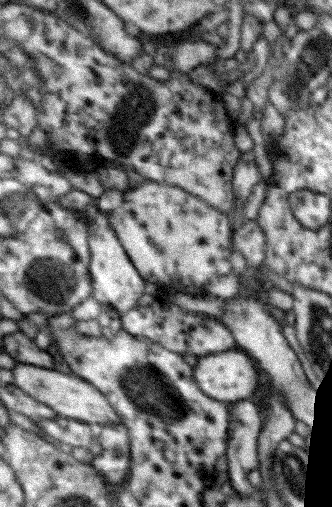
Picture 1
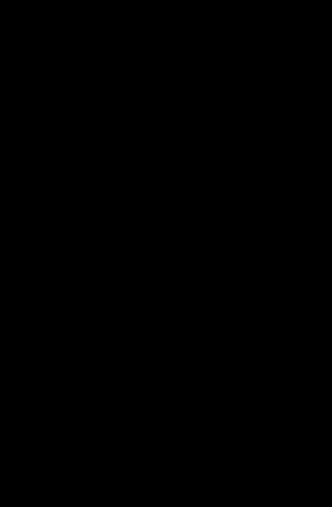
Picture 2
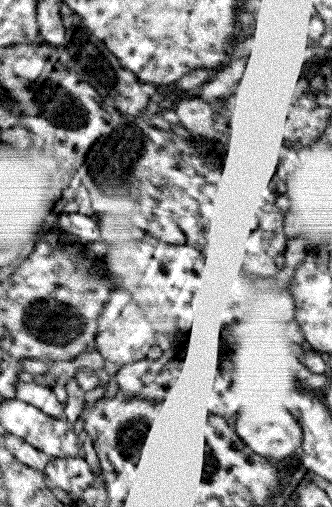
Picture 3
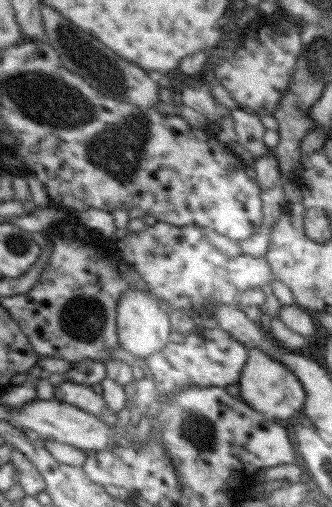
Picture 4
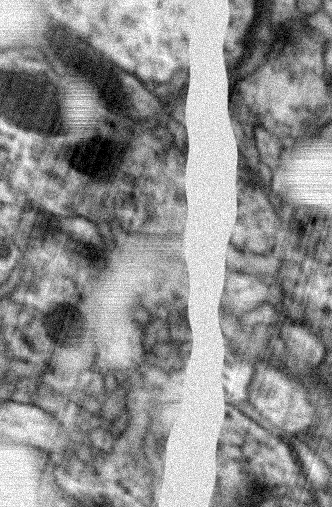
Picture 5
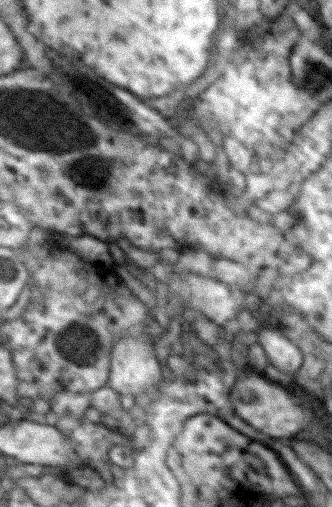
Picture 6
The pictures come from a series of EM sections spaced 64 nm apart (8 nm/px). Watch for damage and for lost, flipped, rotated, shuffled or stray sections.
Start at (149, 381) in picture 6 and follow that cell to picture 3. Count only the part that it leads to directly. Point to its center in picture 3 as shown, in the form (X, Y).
(128, 337)

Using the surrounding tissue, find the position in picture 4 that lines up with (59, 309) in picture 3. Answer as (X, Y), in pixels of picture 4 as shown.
(84, 304)

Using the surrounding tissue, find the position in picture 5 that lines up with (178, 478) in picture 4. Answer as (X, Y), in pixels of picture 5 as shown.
(142, 487)

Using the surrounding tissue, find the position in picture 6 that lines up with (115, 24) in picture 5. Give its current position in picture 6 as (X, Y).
(105, 40)

